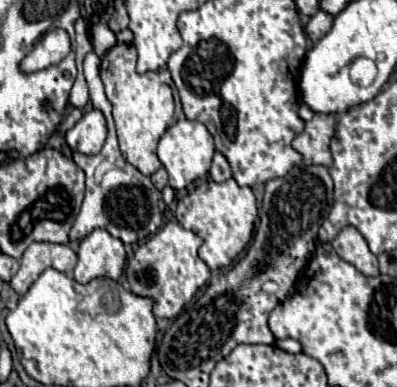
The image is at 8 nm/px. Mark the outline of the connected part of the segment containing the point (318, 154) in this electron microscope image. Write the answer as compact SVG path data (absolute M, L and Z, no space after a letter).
M315 113L311 121L305 123L305 131L295 137L293 147L303 155L305 165L325 165L331 167L333 157L329 151L329 141L337 131L337 119L335 113Z

